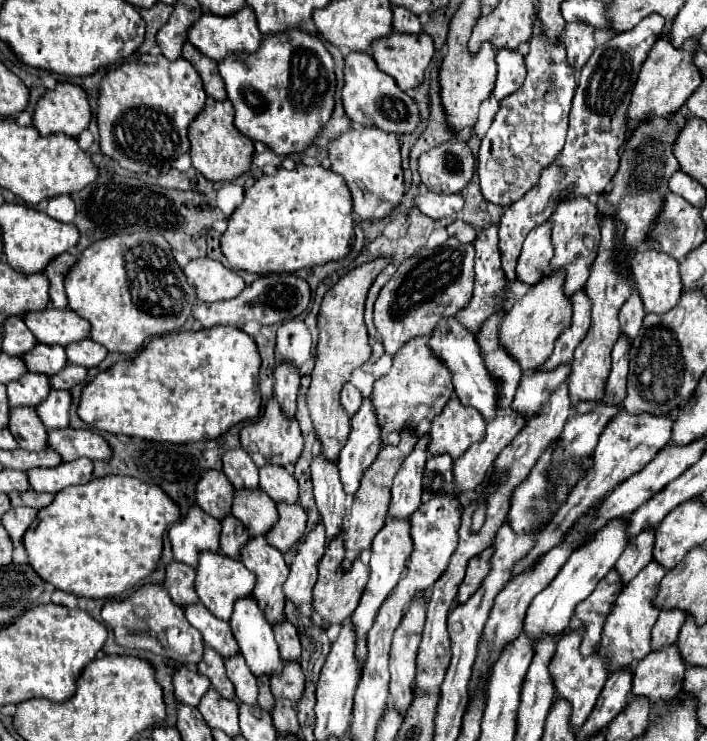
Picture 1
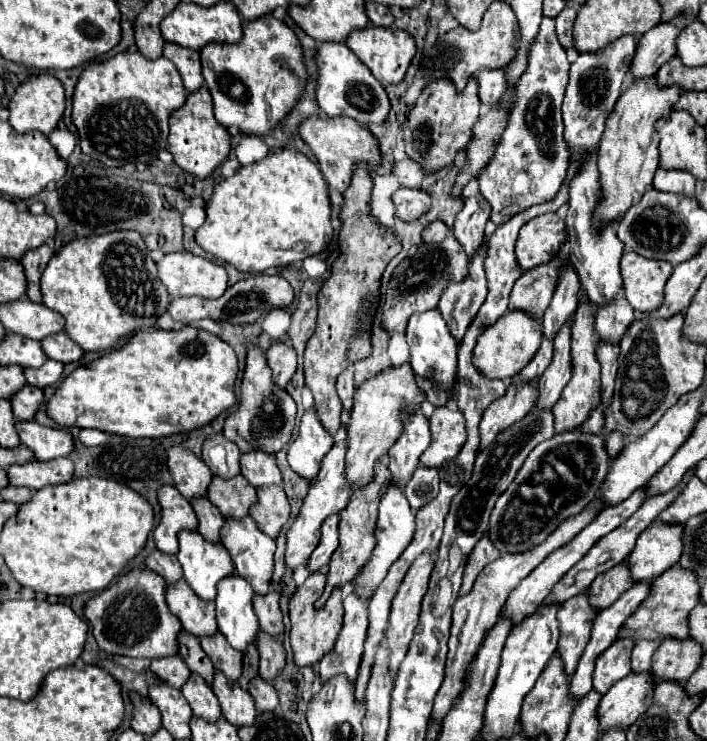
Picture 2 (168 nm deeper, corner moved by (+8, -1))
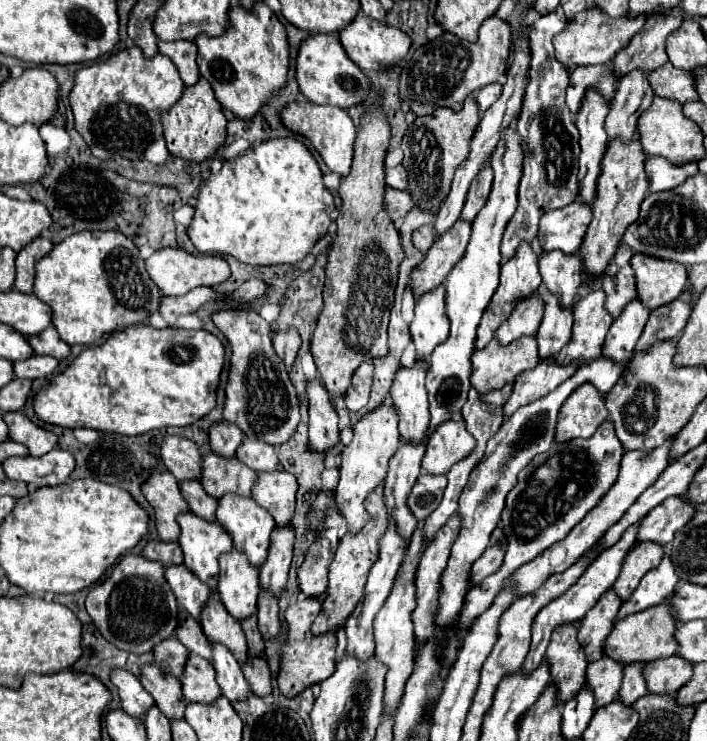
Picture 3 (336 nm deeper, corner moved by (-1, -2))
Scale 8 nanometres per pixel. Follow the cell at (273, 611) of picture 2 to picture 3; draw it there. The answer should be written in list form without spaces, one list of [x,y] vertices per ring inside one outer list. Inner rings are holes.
[[[290,523],[284,527],[274,527],[268,559],[260,567],[262,589],[274,595],[282,593],[288,579],[290,563],[292,563],[292,549],[294,549],[294,527]]]

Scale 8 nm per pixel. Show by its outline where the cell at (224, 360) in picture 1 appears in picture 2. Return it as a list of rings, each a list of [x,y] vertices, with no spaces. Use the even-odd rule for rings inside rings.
[[[183,326],[181,330],[139,330],[125,346],[97,358],[95,362],[87,364],[87,366],[79,366],[71,376],[67,376],[61,386],[57,388],[57,392],[53,394],[53,398],[47,404],[47,414],[63,428],[97,428],[103,432],[111,432],[111,434],[119,434],[119,436],[129,436],[129,438],[161,438],[161,436],[173,436],[173,434],[181,434],[181,432],[191,432],[197,430],[197,426],[207,426],[213,418],[217,418],[219,414],[223,414],[225,410],[229,410],[231,406],[237,404],[237,394],[235,394],[235,382],[237,382],[237,354],[235,350],[223,342],[219,336],[209,334],[205,330],[199,330],[195,326]]]

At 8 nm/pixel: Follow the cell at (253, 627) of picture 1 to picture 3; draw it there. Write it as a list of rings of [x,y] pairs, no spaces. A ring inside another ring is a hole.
[[[232,547],[232,551],[220,559],[218,591],[224,607],[234,619],[242,621],[256,611],[260,593],[258,567],[254,567],[236,547]]]

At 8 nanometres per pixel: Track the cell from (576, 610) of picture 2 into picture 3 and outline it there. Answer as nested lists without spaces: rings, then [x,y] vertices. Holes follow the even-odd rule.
[[[562,625],[554,631],[546,647],[544,661],[550,665],[552,683],[558,691],[558,703],[566,703],[578,695],[586,675],[586,655],[576,639],[576,625]]]

